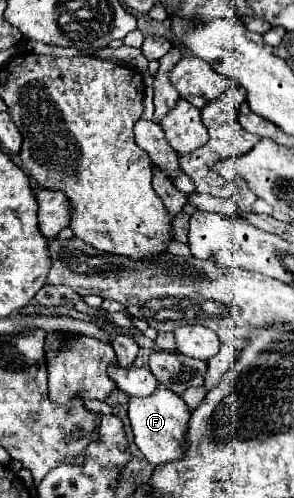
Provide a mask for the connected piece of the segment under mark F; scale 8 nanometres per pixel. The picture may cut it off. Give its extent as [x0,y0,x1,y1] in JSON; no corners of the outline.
[129,386,191,466]

